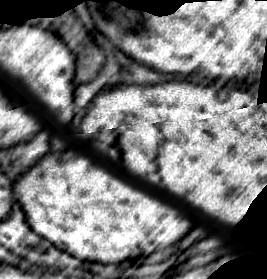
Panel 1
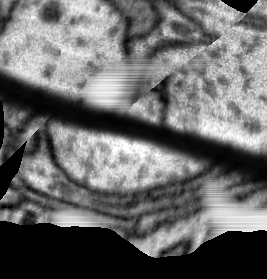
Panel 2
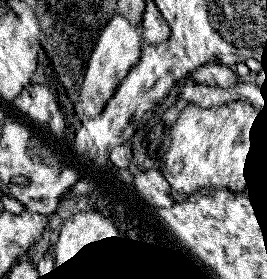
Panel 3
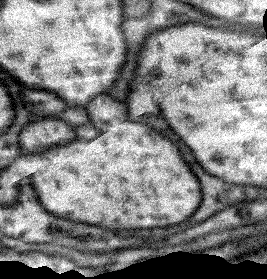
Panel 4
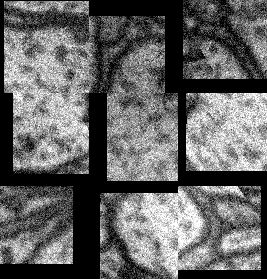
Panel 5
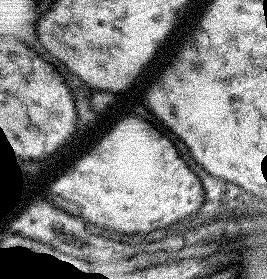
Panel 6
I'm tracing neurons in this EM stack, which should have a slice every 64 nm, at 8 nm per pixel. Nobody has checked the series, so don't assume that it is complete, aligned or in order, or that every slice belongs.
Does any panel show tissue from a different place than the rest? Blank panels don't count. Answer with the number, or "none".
3

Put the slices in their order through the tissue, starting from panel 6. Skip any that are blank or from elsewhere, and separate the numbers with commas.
6, 4, 2, 1, 5

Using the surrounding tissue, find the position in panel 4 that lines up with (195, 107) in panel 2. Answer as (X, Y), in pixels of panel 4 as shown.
(185, 92)

